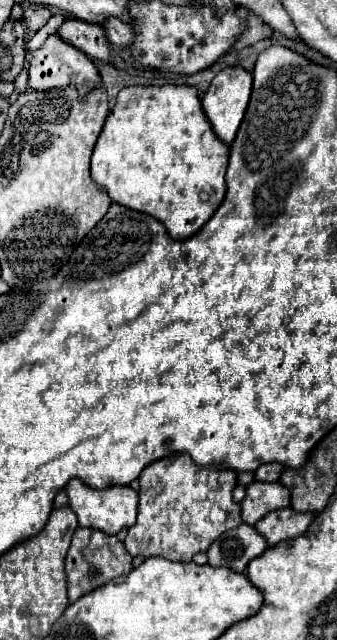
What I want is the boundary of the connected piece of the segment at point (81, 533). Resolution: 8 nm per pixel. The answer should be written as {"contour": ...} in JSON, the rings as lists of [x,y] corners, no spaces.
{"contour":[[[76,528],[72,546],[66,556],[66,574],[68,574],[68,600],[70,604],[76,602],[86,592],[96,590],[98,586],[104,586],[112,578],[124,576],[132,570],[132,556],[126,552],[124,544],[116,536],[106,536],[106,544],[98,544],[96,548],[90,548],[92,544],[92,530],[90,528]]]}

